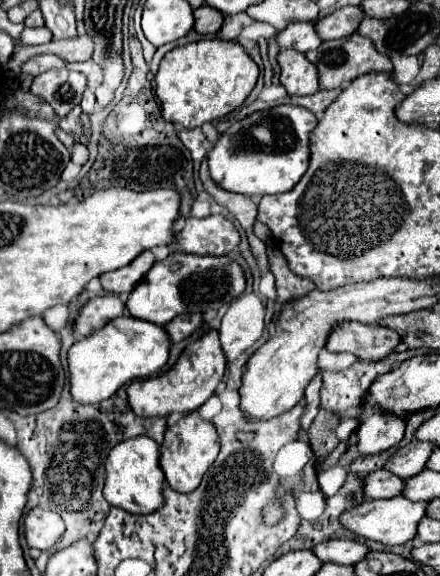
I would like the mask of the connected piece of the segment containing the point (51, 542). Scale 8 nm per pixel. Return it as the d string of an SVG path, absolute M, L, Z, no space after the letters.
M33 508L23 520L25 540L29 548L51 550L65 532L65 524L57 512Z

